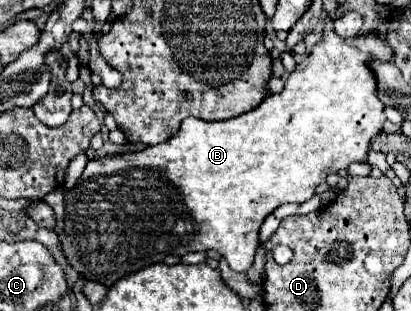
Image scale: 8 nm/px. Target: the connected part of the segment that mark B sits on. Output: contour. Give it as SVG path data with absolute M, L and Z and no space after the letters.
M326 17L326 27L324 27L324 35L322 39L312 47L312 51L308 53L308 59L300 61L296 65L296 69L288 75L284 91L278 95L268 95L260 107L242 113L240 117L234 119L226 119L226 121L202 121L202 119L184 119L180 125L180 131L168 139L166 143L158 143L152 147L146 147L142 151L136 153L126 153L126 155L112 155L112 157L102 157L102 159L90 159L80 181L66 193L66 217L64 217L64 235L60 235L60 243L64 249L64 255L68 257L70 265L88 281L98 281L106 287L112 287L118 279L136 273L148 265L160 263L164 261L166 255L186 255L190 251L208 251L214 249L218 251L222 257L226 257L226 261L230 263L230 267L238 273L246 273L252 263L254 263L254 255L258 249L258 231L262 221L278 207L284 203L302 203L308 201L316 187L320 183L326 181L326 177L330 173L338 173L340 169L346 169L350 163L366 163L368 151L370 151L370 141L372 137L376 137L382 131L382 125L386 121L384 115L384 103L378 99L378 91L376 91L376 75L372 71L372 67L368 65L368 61L376 57L376 59L386 59L392 61L394 51L388 45L386 37L380 37L376 31L370 31L366 35L360 37L352 37L352 39L342 39L334 33L332 27L332 19Z

